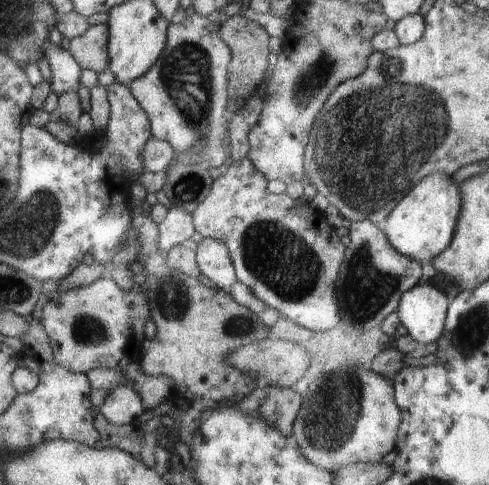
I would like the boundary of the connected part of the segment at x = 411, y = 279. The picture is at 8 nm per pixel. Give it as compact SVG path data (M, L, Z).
M371 220L353 221L348 223L350 242L346 247L344 260L341 260L339 273L334 281L334 292L336 292L336 304L340 310L342 322L348 326L360 326L360 328L372 328L378 326L392 312L399 308L402 296L416 286L422 278L420 274L420 262L412 257L404 256L390 244L382 226L375 225Z

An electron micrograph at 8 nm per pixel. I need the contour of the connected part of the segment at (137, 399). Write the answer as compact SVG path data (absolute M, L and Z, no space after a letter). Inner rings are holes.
M128 384L114 387L106 402L103 404L102 412L115 425L127 425L137 422L138 418L146 412L143 396Z

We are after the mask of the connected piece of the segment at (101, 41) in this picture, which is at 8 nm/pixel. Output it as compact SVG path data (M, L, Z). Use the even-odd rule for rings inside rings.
M109 23L92 25L81 37L71 39L70 50L83 69L106 72L111 68L111 26Z

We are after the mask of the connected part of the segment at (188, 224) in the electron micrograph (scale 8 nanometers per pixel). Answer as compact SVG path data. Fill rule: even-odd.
M174 207L168 218L161 224L160 248L167 254L177 246L194 238L197 228L193 213L185 208Z

